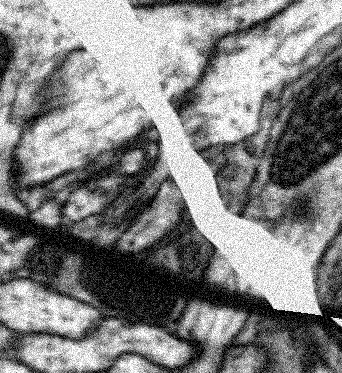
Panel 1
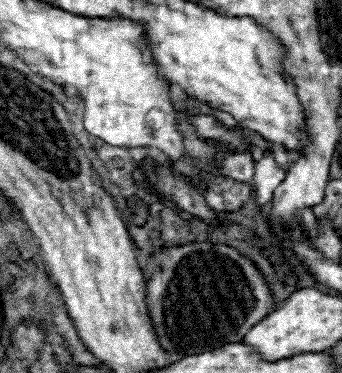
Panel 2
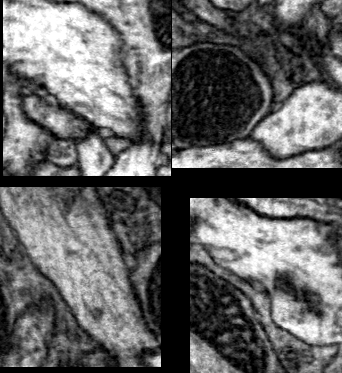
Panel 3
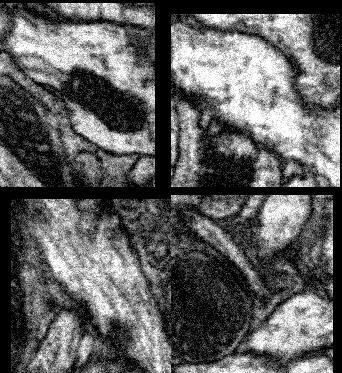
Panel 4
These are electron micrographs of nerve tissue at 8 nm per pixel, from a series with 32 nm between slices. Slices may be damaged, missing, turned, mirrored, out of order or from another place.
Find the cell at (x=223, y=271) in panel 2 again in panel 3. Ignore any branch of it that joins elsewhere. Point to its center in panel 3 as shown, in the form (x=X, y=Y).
(x=205, y=93)

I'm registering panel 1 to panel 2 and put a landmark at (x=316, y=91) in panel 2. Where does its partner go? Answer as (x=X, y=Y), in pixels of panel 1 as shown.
(x=0, y=133)

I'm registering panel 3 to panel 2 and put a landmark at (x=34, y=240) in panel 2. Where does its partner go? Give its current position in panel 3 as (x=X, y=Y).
(x=11, y=232)

